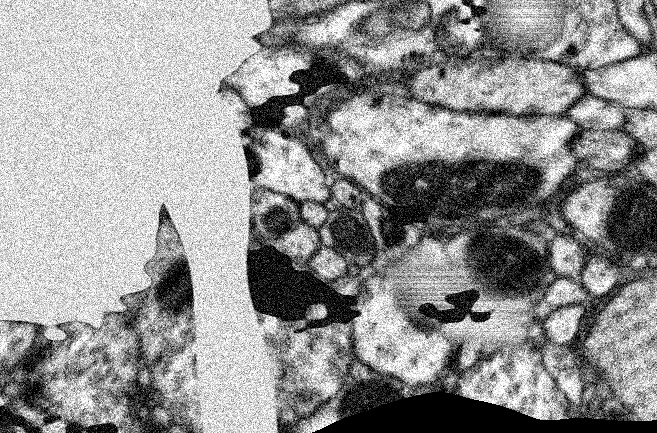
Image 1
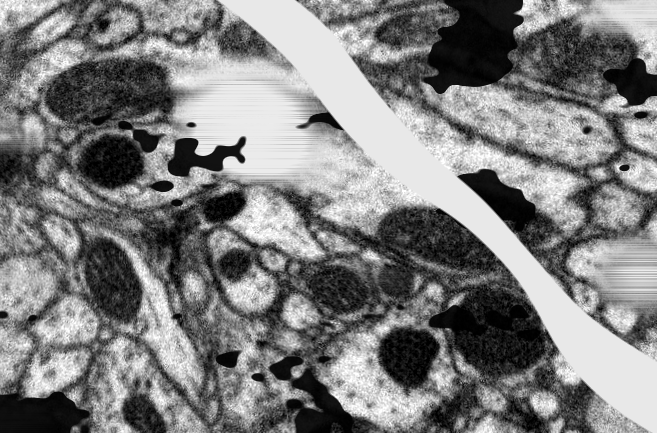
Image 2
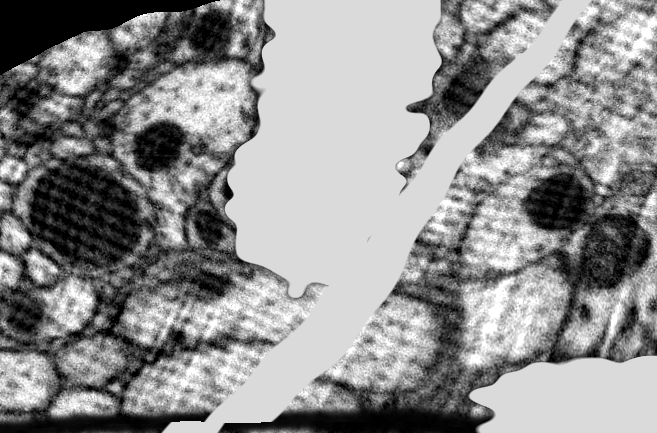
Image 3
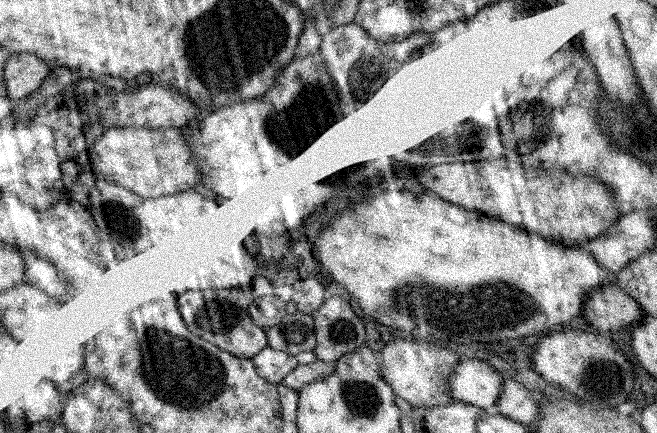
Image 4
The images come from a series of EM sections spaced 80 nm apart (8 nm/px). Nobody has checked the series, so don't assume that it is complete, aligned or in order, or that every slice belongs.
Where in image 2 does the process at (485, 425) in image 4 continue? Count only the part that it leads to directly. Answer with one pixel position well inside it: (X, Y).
(543, 405)

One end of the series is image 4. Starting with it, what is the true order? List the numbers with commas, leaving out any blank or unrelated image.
4, 1, 2, 3

